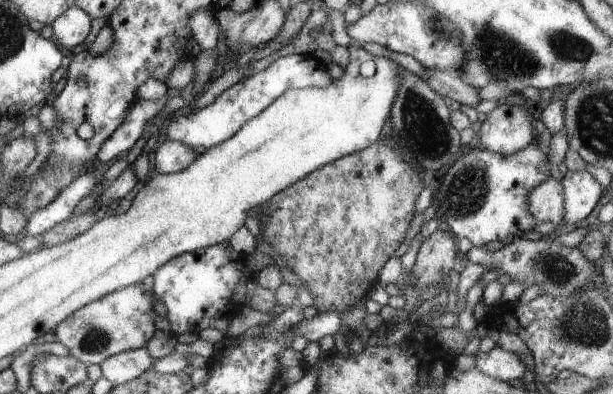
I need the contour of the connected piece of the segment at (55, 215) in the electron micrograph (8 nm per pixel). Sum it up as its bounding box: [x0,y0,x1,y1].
[22,173,98,237]

